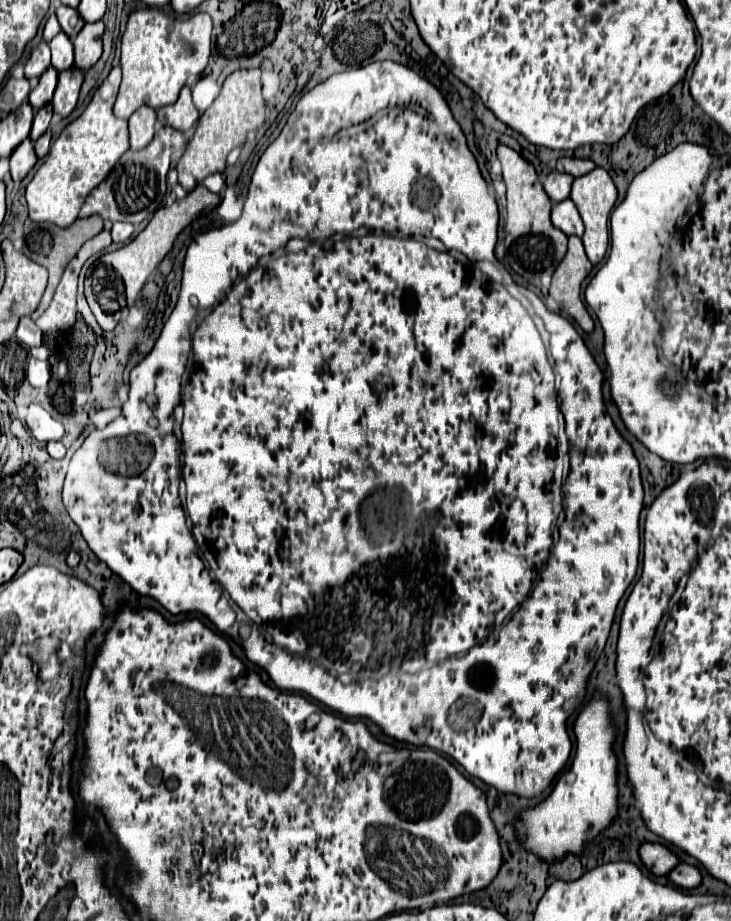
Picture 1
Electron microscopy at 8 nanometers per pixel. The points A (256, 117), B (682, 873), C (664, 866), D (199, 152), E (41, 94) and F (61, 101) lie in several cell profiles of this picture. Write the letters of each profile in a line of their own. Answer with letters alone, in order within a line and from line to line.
A D
B
C
E
F

